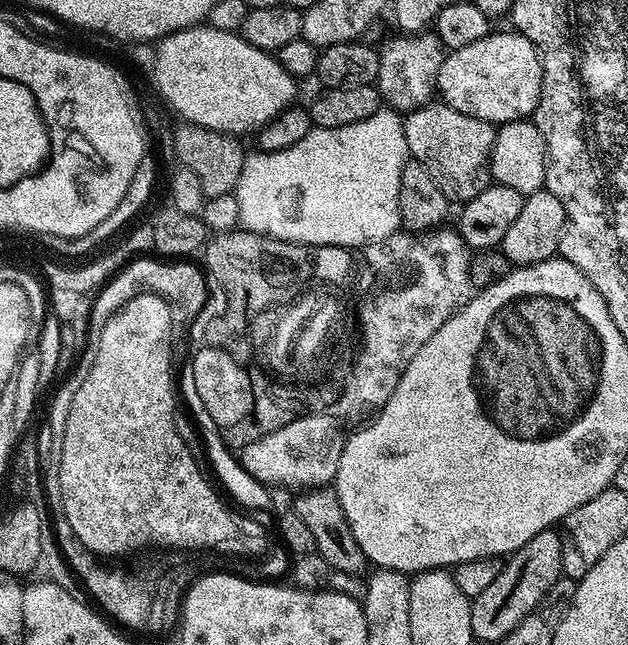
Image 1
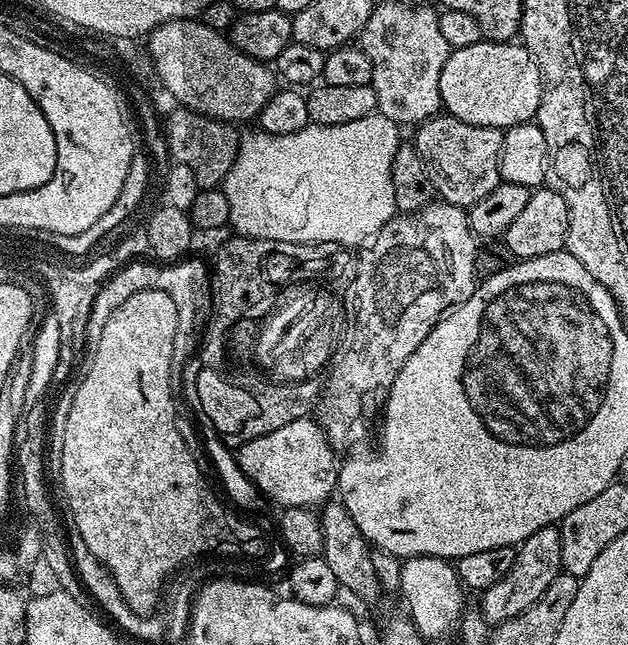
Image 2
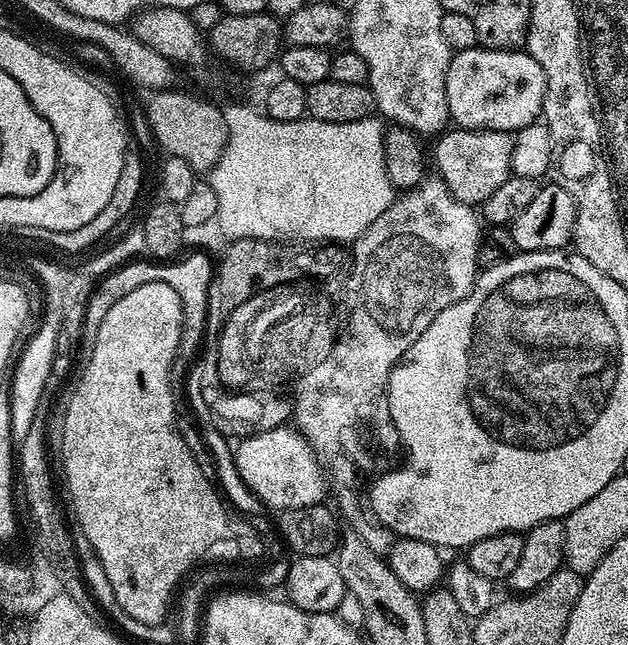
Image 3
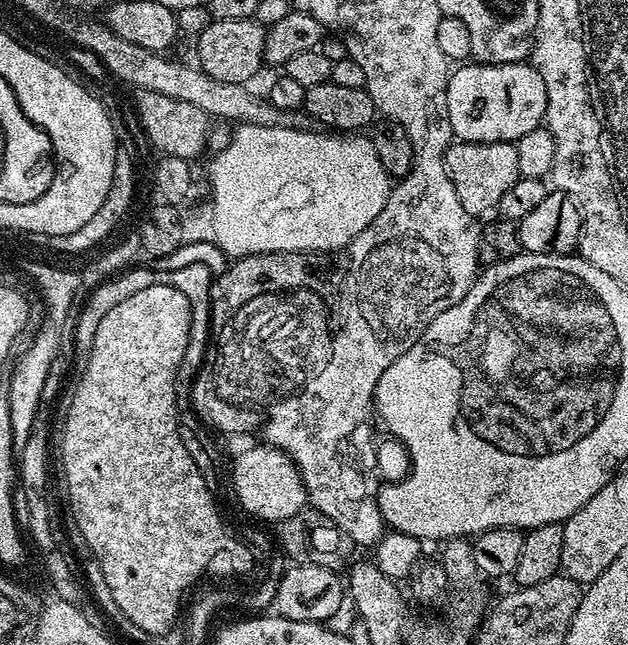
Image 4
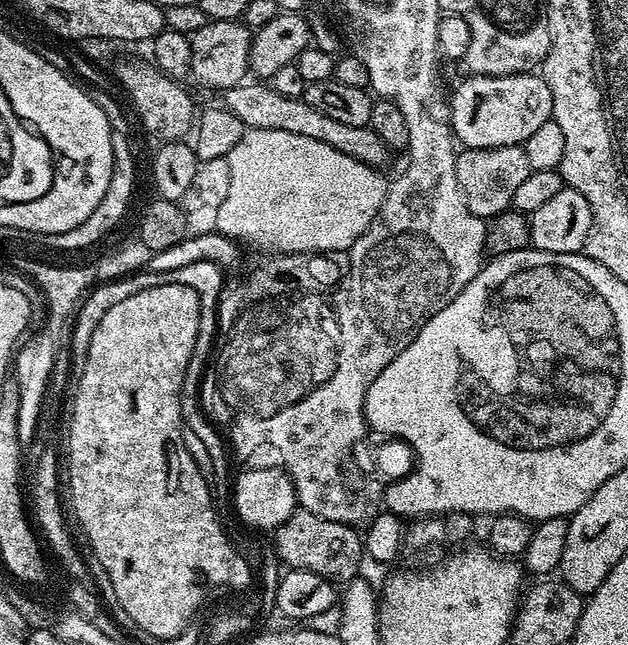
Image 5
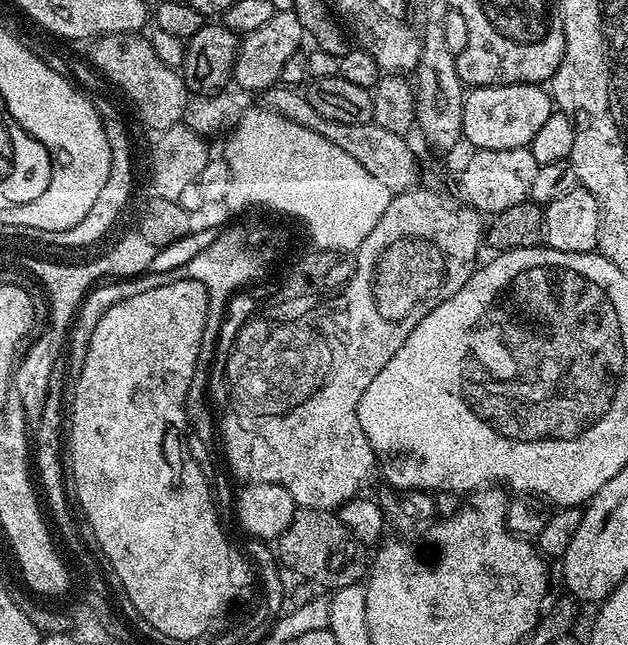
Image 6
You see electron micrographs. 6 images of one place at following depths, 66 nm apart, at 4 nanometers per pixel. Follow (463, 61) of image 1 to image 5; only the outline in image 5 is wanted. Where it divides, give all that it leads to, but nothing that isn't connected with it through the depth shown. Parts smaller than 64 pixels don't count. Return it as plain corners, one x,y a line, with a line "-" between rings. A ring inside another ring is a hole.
519,72
513,76
465,75
465,80
452,92
452,135
464,148
505,148
522,146
546,121
552,119
552,95
543,75

